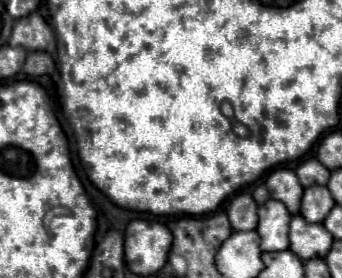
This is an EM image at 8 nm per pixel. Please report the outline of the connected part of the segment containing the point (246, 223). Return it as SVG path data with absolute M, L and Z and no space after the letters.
M236 194L228 206L228 218L234 230L254 230L258 224L258 204L252 194Z

